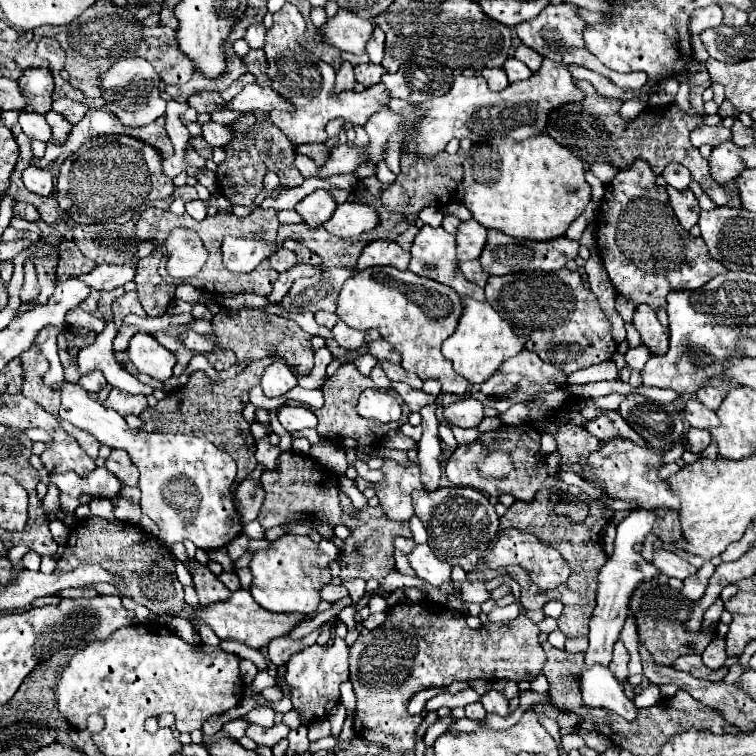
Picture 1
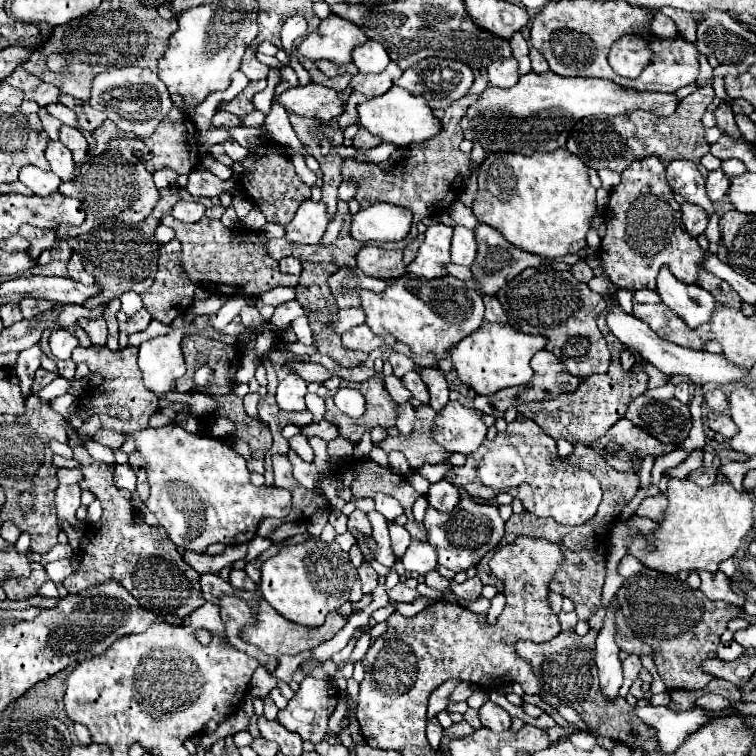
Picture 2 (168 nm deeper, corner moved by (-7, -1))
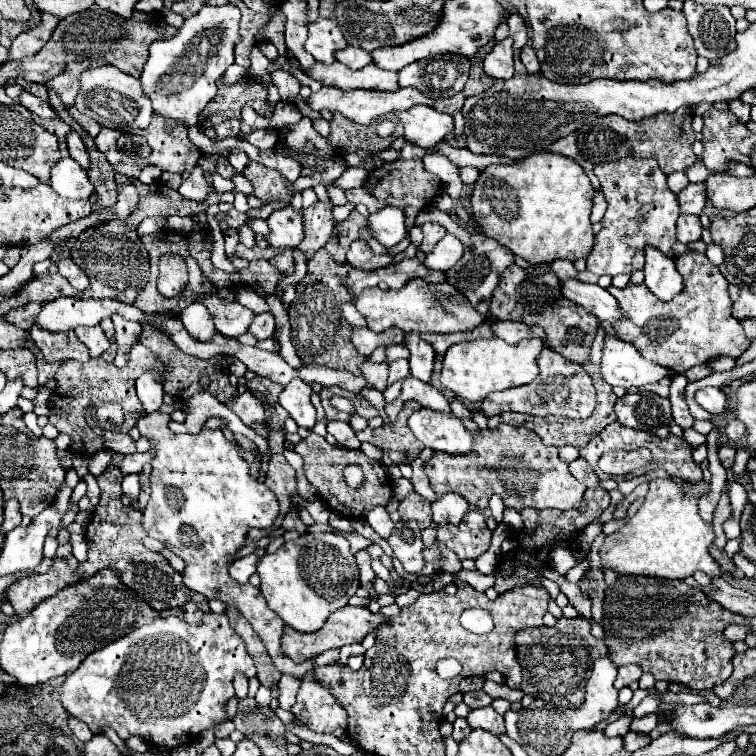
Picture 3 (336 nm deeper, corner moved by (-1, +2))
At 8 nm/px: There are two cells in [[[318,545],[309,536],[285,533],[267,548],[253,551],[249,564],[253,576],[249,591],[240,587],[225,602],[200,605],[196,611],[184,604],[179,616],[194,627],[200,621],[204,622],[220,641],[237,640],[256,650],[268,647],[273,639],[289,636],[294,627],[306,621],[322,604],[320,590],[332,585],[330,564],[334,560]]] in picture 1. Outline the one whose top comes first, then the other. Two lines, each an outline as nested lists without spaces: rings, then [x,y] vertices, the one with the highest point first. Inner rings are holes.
[[[285,533],[265,549],[253,551],[249,570],[253,576],[249,592],[263,609],[274,613],[310,616],[322,604],[320,590],[332,585],[330,564],[334,562],[309,536]]]
[[[240,587],[232,593],[230,599],[225,602],[211,603],[208,606],[199,606],[199,609],[194,611],[187,604],[183,605],[183,610],[179,611],[179,616],[189,621],[194,627],[202,621],[215,632],[216,636],[223,640],[237,640],[250,648],[260,650],[266,648],[273,639],[278,637],[289,636],[294,627],[297,627],[301,622],[307,620],[307,615],[299,613],[274,613],[265,610],[254,600],[252,594],[248,590]]]

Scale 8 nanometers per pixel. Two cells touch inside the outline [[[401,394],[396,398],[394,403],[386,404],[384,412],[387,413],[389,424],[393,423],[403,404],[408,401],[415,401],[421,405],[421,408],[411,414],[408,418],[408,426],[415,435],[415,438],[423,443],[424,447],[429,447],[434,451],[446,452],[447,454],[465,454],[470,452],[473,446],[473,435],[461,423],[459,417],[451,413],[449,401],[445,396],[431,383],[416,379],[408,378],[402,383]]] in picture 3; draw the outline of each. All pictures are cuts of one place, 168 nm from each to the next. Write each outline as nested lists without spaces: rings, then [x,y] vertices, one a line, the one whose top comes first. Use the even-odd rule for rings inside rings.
[[[406,377],[406,380],[403,381],[402,385],[401,394],[396,398],[396,401],[394,403],[386,404],[384,408],[384,412],[387,413],[389,424],[396,420],[403,404],[408,401],[415,401],[423,408],[441,412],[441,414],[444,415],[450,415],[451,410],[449,401],[436,386],[416,379],[415,377]]]
[[[421,407],[408,418],[415,438],[434,451],[465,454],[473,446],[473,435],[459,417],[441,414]]]

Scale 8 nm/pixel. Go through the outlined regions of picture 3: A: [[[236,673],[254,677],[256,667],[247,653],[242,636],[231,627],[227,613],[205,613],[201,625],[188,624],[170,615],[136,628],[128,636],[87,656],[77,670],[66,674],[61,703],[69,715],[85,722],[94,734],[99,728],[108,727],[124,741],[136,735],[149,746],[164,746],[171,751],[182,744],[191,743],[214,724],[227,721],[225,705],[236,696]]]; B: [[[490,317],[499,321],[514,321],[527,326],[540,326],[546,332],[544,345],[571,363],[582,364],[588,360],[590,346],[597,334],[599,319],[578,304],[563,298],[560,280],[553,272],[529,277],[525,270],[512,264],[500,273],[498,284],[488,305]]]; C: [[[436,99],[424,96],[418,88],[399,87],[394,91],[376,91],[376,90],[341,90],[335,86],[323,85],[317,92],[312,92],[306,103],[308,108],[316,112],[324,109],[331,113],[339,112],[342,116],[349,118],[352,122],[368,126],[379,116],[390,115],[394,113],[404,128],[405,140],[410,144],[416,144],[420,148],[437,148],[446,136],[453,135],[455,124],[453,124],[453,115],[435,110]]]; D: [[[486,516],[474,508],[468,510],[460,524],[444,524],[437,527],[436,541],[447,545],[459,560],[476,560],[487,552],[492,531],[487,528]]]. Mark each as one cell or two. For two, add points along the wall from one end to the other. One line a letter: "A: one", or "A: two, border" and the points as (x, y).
A: one
B: one
C: two, border (433, 107), (416, 104), (406, 110), (394, 113)
D: one

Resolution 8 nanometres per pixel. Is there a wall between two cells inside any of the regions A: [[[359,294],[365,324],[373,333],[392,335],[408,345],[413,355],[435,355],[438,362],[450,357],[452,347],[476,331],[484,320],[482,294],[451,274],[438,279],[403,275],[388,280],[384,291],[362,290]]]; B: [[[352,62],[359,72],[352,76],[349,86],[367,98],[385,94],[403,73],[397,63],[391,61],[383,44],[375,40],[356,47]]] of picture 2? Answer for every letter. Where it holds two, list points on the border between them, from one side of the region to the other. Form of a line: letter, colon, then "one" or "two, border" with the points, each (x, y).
A: one
B: two, border (390, 60), (380, 72), (359, 72)

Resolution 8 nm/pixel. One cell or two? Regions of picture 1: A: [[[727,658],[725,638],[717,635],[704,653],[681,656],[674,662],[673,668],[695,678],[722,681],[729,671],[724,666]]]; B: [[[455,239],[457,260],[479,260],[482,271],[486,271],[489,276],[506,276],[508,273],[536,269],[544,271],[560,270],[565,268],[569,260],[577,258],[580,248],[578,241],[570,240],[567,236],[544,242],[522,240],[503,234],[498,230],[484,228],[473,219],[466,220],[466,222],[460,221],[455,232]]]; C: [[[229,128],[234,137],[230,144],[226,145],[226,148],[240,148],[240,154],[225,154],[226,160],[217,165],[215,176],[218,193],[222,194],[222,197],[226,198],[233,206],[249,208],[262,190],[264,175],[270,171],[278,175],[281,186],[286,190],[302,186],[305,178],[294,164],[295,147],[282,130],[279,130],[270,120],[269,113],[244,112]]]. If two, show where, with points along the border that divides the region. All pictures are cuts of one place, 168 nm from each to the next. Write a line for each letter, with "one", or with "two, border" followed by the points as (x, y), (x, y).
A: two, border (701, 653), (701, 659), (706, 665), (712, 668), (723, 666)
B: two, border (487, 229), (485, 243), (477, 259)
C: one

